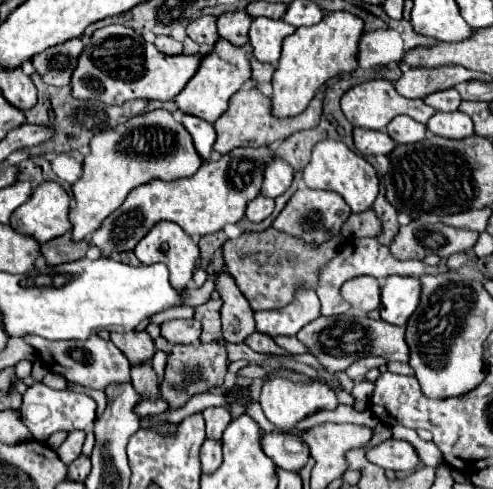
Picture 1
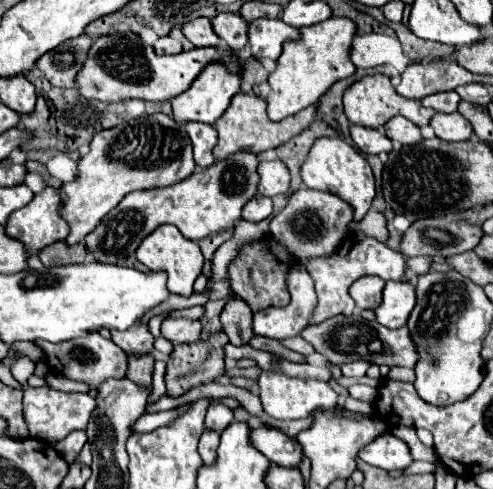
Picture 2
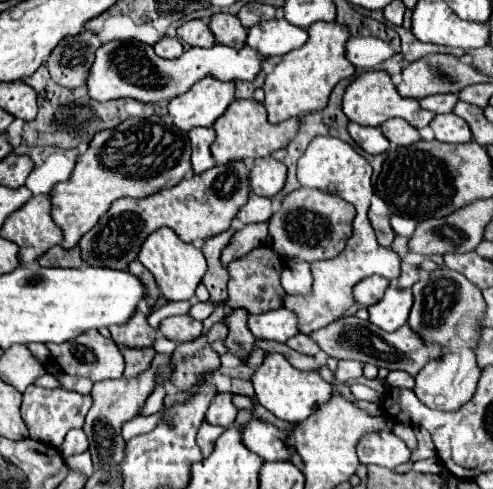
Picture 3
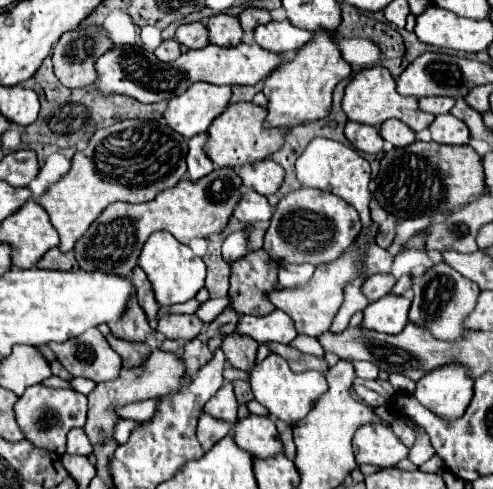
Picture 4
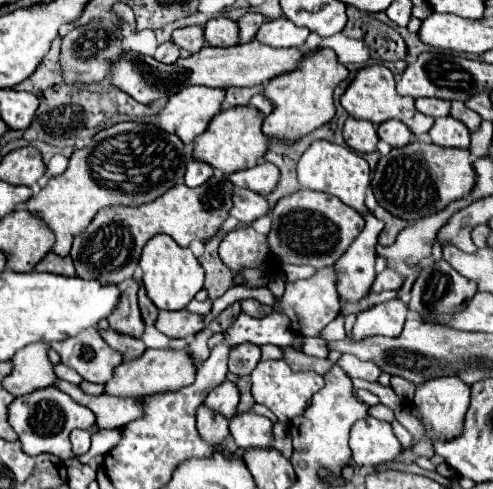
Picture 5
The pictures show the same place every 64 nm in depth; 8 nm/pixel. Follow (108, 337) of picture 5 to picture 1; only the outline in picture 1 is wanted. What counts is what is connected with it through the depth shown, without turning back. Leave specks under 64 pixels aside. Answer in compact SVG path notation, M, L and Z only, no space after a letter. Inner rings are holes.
M140 364L132 368L132 386L140 392L142 400L156 400L158 398L158 376L152 370L152 364Z

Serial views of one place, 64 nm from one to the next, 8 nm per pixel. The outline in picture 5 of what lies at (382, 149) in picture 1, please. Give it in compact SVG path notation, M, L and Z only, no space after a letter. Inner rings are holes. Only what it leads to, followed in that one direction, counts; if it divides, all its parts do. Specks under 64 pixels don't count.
M348 118L344 124L344 140L356 152L374 152L380 138L368 120Z

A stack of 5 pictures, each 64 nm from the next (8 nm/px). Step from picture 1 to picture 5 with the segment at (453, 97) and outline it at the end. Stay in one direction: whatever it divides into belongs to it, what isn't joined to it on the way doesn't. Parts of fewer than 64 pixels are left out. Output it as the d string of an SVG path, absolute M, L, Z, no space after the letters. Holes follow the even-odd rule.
M418 98L416 100L416 108L422 114L434 116L434 118L448 116L450 114L450 106L452 106L452 102L450 100L442 100L442 98Z

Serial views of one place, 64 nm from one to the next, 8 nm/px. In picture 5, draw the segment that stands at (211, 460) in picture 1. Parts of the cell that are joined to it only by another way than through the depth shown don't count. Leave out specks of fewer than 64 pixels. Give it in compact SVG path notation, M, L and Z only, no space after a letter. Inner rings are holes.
M200 406L196 412L198 418L198 434L206 444L220 444L224 438L228 438L228 420L224 416L218 416L216 412Z

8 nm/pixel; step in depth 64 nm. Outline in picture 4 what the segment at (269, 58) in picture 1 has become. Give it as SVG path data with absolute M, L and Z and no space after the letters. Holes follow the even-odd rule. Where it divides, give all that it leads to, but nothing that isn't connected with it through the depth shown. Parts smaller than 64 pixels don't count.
M272 20L268 24L260 24L252 34L252 40L258 46L262 46L264 50L274 52L274 54L296 52L310 38L312 38L310 30L300 30L300 28L292 26L288 20L284 20L284 22L274 22Z

